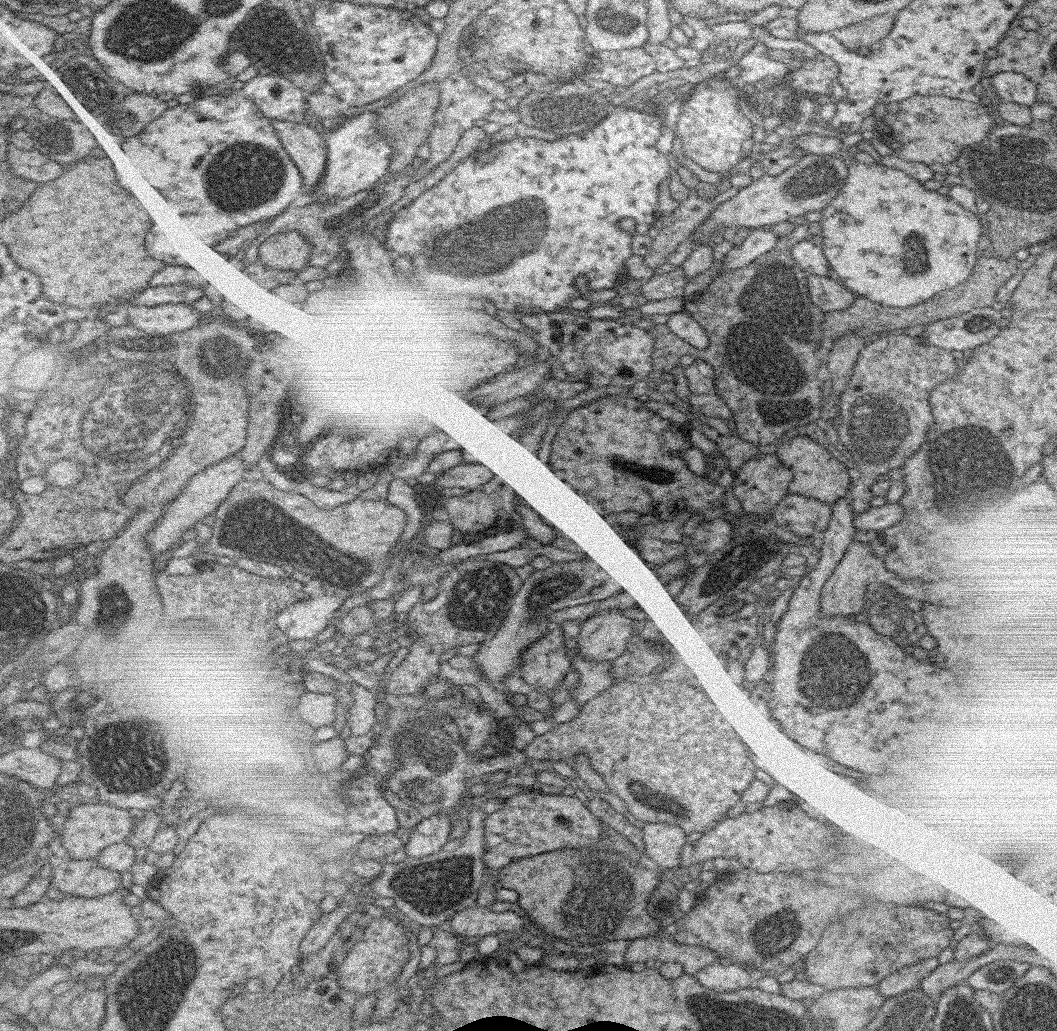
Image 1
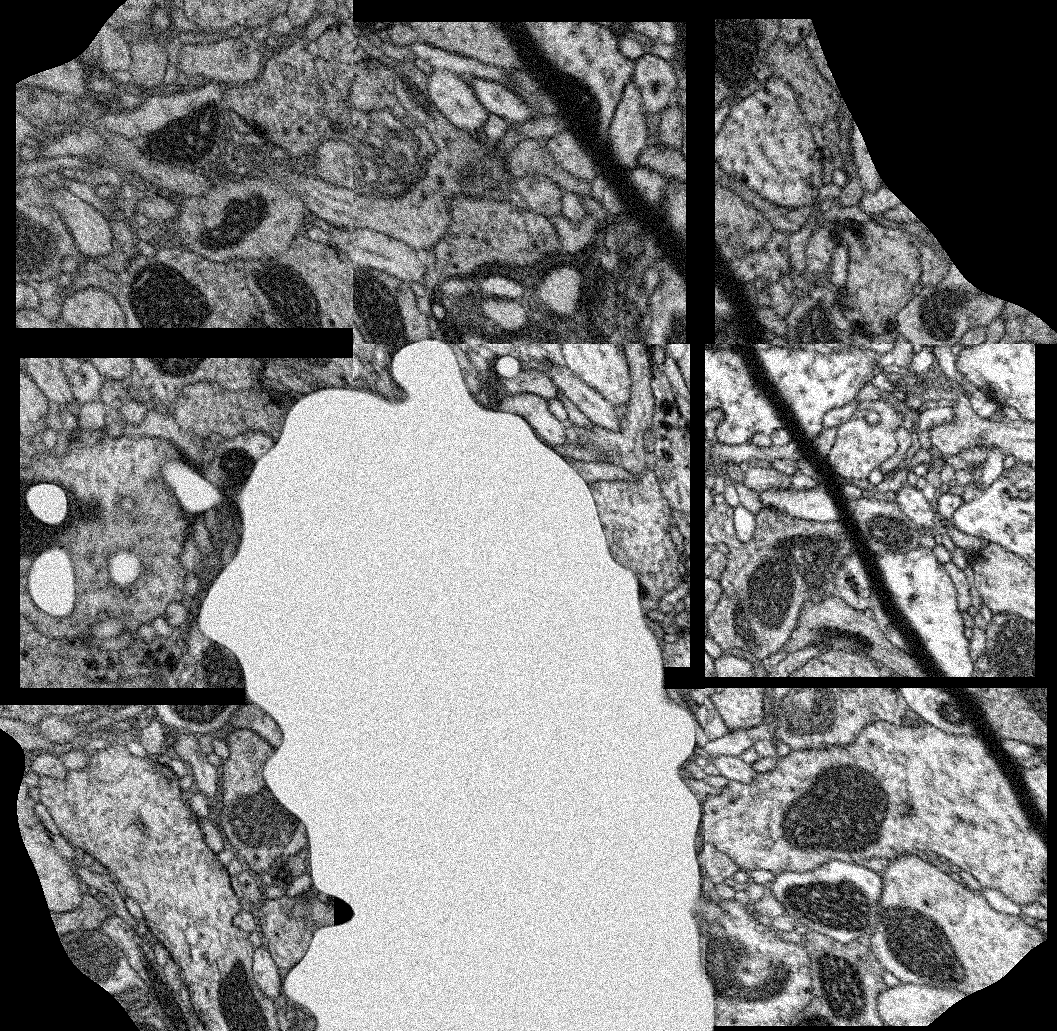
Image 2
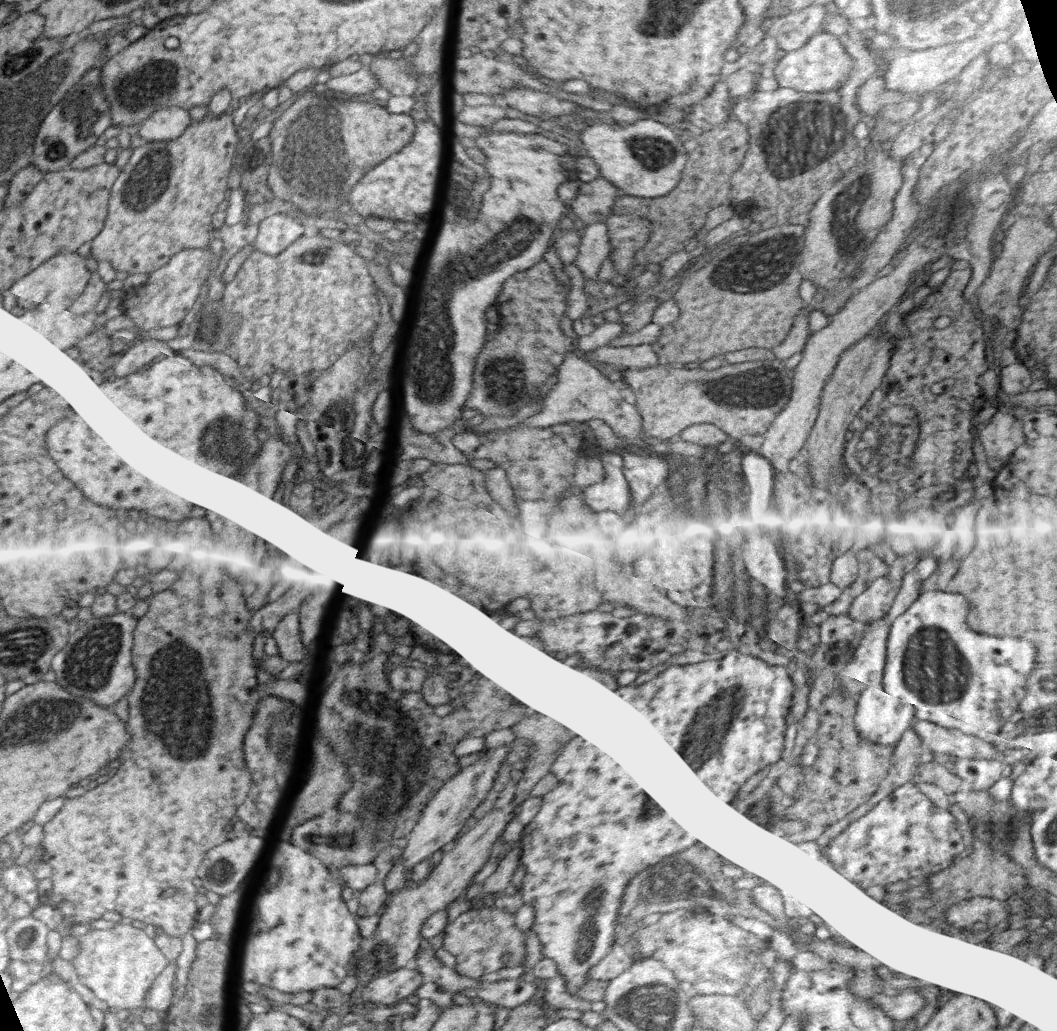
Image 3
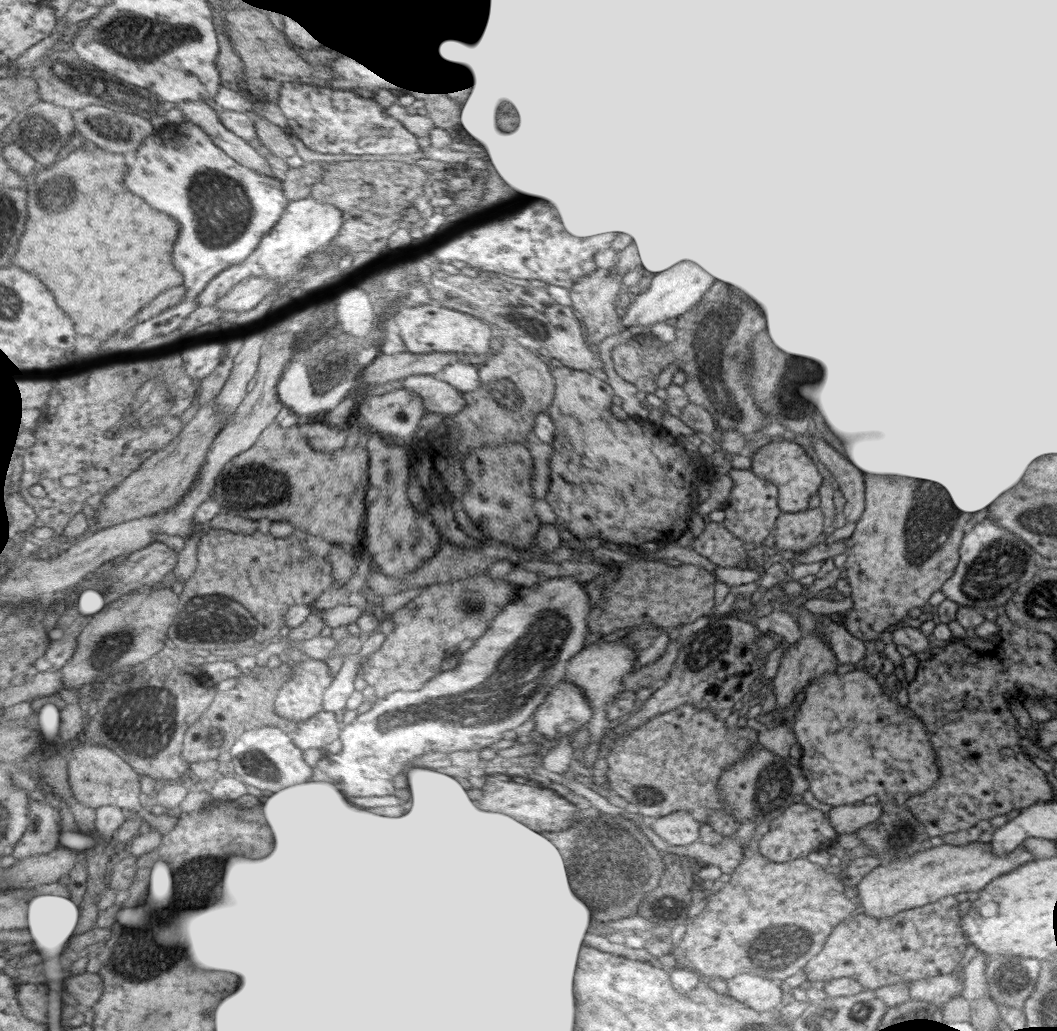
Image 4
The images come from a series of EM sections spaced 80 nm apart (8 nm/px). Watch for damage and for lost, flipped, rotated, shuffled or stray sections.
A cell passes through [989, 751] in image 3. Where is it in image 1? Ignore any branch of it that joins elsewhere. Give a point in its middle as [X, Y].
[310, 149]

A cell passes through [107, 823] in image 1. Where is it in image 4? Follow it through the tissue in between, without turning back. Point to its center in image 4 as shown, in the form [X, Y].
[99, 777]

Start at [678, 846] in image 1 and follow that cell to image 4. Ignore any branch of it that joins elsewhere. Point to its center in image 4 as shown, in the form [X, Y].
[679, 828]

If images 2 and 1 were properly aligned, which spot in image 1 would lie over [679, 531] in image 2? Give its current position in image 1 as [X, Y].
[645, 398]

